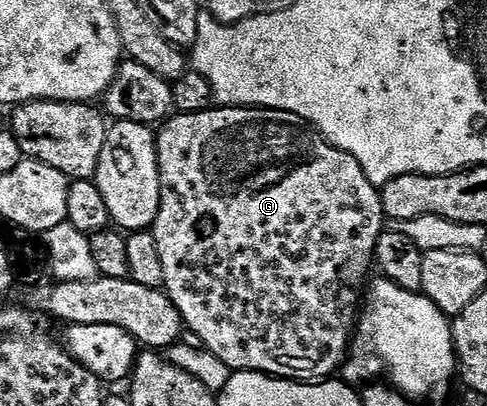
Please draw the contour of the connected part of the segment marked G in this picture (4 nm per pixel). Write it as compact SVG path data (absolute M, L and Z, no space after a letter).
M218 106L209 110L201 110L195 114L175 113L173 116L167 118L165 122L161 123L156 137L158 140L158 171L160 172L160 208L152 227L152 233L160 252L160 264L164 264L164 280L166 281L164 289L168 297L172 300L172 304L176 304L185 329L189 333L191 330L199 338L195 339L205 349L211 350L220 360L224 360L224 364L231 372L236 370L256 370L259 374L272 374L276 378L289 378L291 382L317 382L329 379L333 375L330 373L338 365L339 369L347 357L348 347L351 345L352 335L356 330L356 319L360 314L360 299L363 297L364 287L371 277L370 266L372 270L372 267L375 265L374 253L376 252L376 244L380 240L380 236L384 233L384 225L382 226L382 222L384 223L382 196L379 187L368 180L364 168L360 168L360 164L354 157L348 152L336 149L321 134L315 132L309 122L306 122L303 118L296 116L292 112L247 108L245 106Z

